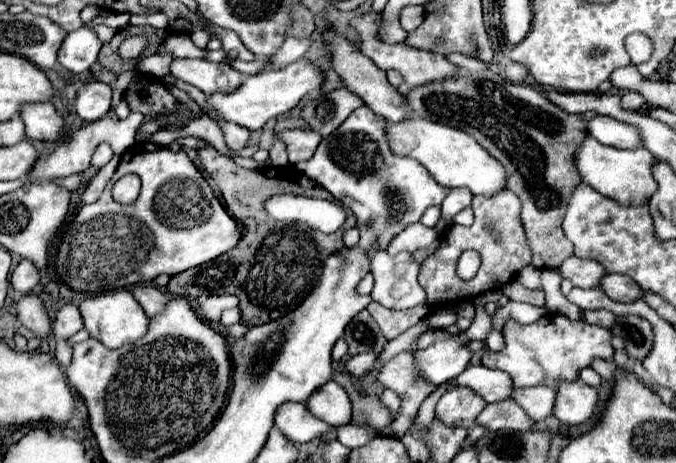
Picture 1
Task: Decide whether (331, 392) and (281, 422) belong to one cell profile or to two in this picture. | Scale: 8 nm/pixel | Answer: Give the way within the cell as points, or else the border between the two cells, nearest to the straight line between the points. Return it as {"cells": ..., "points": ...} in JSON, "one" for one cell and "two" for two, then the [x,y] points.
{"cells":"two","points":[[304,402],[307,405],[307,408],[317,418],[320,418],[321,420],[323,420],[323,422],[326,422],[327,424],[334,426],[335,428]]}

